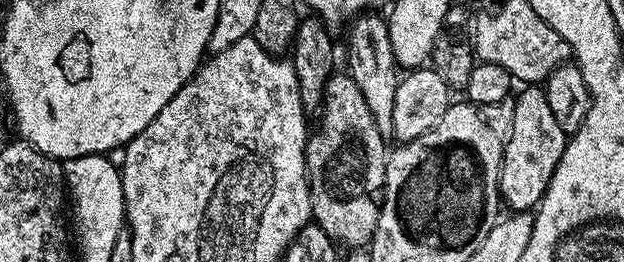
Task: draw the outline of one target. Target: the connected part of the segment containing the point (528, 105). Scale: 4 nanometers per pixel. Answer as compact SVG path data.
M542 88L524 89L527 90L515 97L511 135L503 149L503 166L499 172L499 196L502 204L506 208L508 205L508 210L516 213L534 210L542 201L569 140L569 135L561 131L557 124L557 119L549 108L549 99L545 99Z

